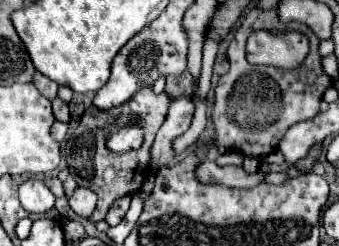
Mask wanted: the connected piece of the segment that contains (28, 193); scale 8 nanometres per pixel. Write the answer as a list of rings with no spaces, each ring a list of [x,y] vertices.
[[[32,178],[20,184],[20,202],[26,212],[48,212],[54,208],[54,194],[40,178]]]

